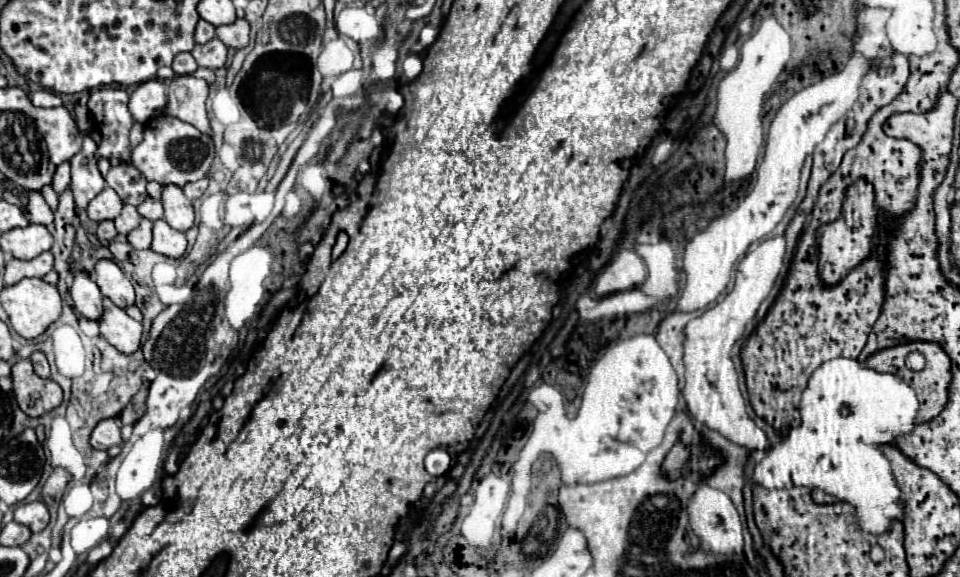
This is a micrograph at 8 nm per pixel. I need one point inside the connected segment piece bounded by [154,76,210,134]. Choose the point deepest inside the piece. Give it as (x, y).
(188, 95)

